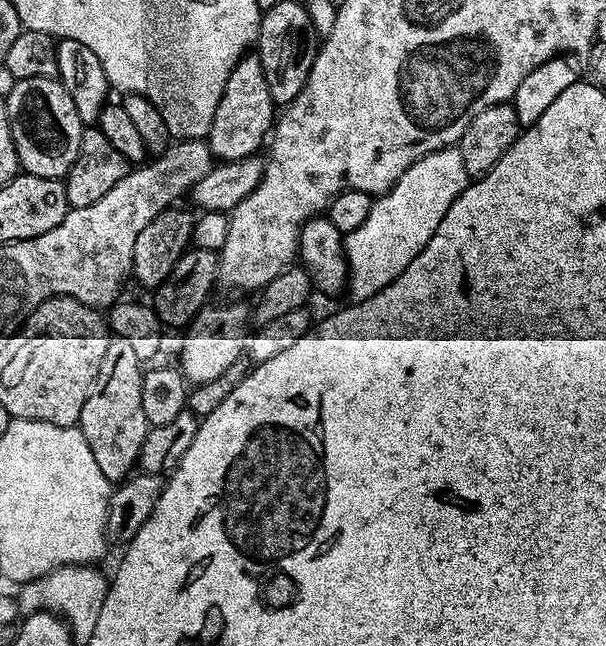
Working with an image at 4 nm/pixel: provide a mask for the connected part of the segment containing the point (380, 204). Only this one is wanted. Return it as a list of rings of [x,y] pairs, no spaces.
[[[453,146],[426,154],[396,180],[390,191],[375,197],[366,222],[344,237],[348,259],[347,291],[352,292],[351,299],[356,302],[365,300],[394,282],[394,278],[418,258],[430,238],[434,238],[434,230],[438,230],[442,218],[446,218],[446,210],[450,210],[454,198],[458,198],[469,183],[459,147]]]

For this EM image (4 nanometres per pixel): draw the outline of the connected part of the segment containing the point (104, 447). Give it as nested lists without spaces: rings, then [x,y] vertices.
[[[113,335],[106,346],[106,358],[102,358],[102,370],[98,370],[96,388],[86,398],[86,406],[82,406],[78,425],[86,438],[86,446],[94,453],[94,462],[98,462],[102,474],[113,482],[128,479],[137,467],[142,442],[146,442],[150,425],[142,410],[143,377],[142,362],[133,348],[125,339]]]

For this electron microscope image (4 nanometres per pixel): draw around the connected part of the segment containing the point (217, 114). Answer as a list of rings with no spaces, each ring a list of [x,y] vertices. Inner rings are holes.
[[[244,55],[234,66],[230,78],[226,78],[226,90],[222,90],[222,98],[218,98],[218,110],[214,110],[214,122],[210,122],[206,137],[208,149],[220,162],[257,155],[269,139],[277,112],[277,105],[270,98],[270,86],[266,86],[266,74],[259,55]]]

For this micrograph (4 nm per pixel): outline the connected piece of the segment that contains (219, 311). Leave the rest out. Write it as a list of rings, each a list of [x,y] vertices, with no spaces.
[[[240,300],[229,304],[209,303],[193,318],[192,323],[183,329],[184,341],[180,344],[178,367],[189,385],[211,382],[221,374],[226,374],[234,362],[238,362],[246,352],[246,337],[249,335],[250,308]]]

